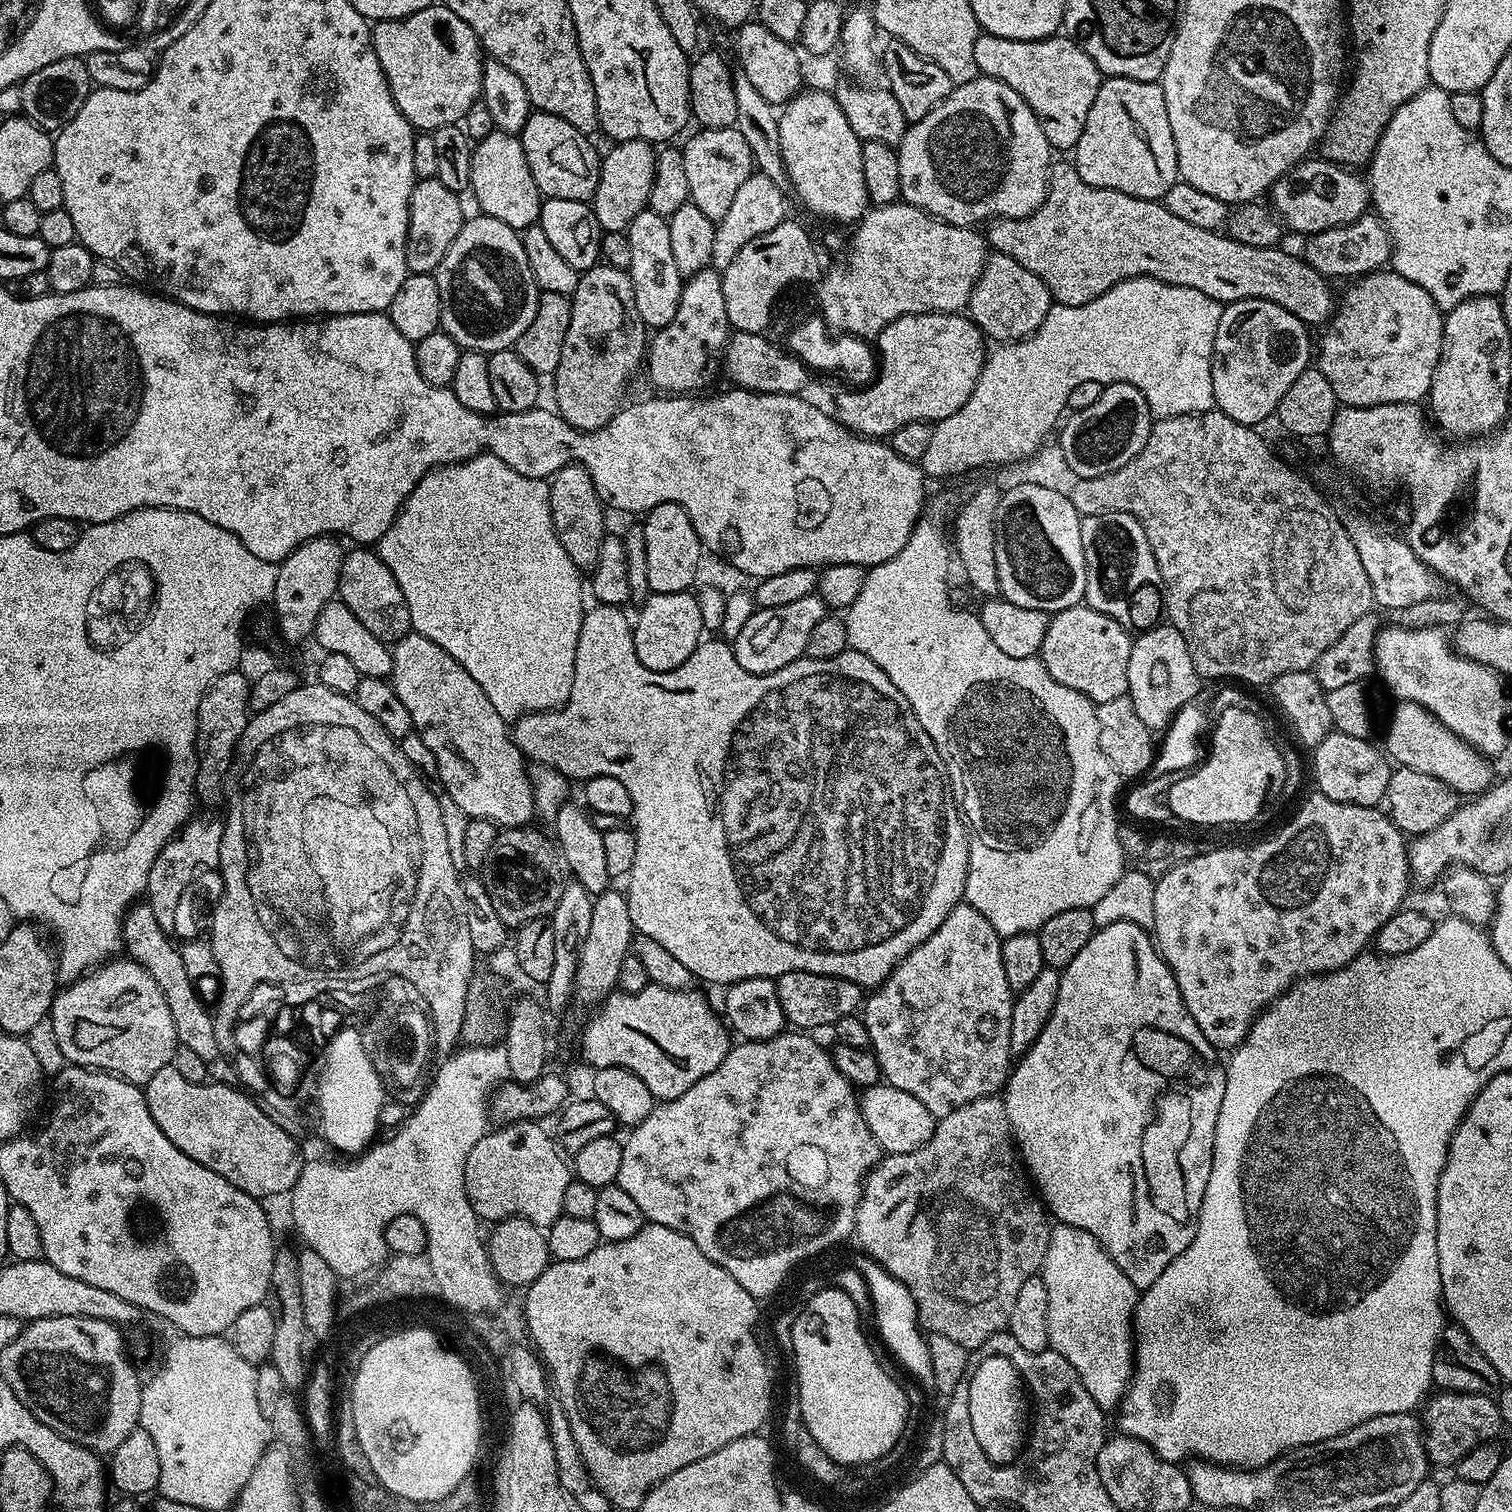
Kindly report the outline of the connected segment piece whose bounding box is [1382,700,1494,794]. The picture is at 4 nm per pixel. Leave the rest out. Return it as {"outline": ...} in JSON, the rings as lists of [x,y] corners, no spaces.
{"outline":[[[1405,700],[1395,706],[1397,708],[1392,712],[1392,721],[1388,724],[1382,748],[1399,767],[1422,770],[1422,774],[1434,774],[1434,778],[1446,782],[1446,786],[1453,788],[1457,794],[1479,794],[1492,787],[1494,775],[1488,765],[1491,763],[1483,753],[1469,747],[1422,706]]]}

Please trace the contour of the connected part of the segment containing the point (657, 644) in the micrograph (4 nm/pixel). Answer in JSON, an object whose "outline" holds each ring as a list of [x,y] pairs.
{"outline":[[[691,591],[662,594],[652,592],[643,604],[639,605],[632,625],[632,641],[638,654],[638,662],[646,670],[665,672],[674,670],[694,654],[705,635],[706,621],[702,618],[700,601]]]}

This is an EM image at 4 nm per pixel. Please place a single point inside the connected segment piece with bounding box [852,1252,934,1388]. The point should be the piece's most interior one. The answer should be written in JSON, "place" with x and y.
{"place":[896,1314]}

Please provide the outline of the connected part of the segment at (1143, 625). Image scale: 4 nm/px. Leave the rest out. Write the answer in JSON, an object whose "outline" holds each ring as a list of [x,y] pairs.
{"outline":[[[1103,512],[1083,517],[1080,529],[1086,558],[1083,603],[1114,618],[1114,622],[1132,634],[1157,627],[1166,616],[1164,583],[1162,574],[1158,574],[1158,562],[1154,562],[1154,554],[1150,550],[1150,542],[1146,542],[1142,526],[1125,512]]]}

